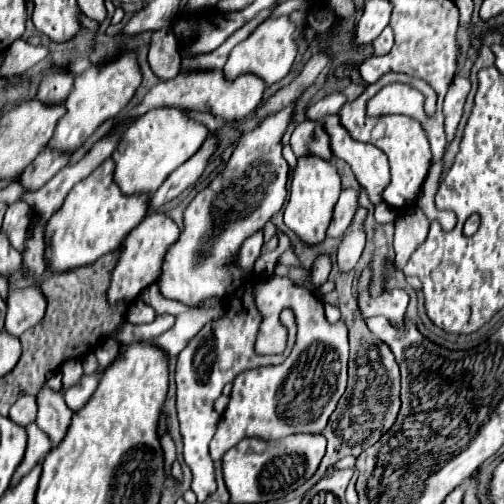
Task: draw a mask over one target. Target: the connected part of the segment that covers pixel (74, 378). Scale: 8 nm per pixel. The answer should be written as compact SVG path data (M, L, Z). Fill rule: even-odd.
M72 359L65 362L60 371L63 374L63 385L61 391L64 392L68 387L75 385L83 376L83 367L81 359Z

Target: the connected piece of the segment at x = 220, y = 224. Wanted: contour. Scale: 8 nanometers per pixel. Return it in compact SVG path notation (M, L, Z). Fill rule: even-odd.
M296 101L282 111L264 117L256 129L246 131L240 137L226 169L184 209L184 229L174 245L168 247L162 273L156 281L166 299L174 299L190 307L212 297L226 299L252 277L236 265L236 259L244 239L262 229L286 201L288 163L282 157L282 137L294 117L294 107Z

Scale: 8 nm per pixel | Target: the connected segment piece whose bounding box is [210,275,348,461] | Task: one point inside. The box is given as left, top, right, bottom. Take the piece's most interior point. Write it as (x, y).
(318, 360)

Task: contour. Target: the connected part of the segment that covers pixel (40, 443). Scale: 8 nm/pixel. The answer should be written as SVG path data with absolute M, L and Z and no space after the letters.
M30 423L30 425L26 427L26 431L28 431L26 459L22 461L22 467L18 469L18 475L14 475L14 483L16 483L22 475L26 475L26 473L28 473L40 459L44 459L44 455L52 449L48 435L46 435L44 431L40 431L36 423Z

